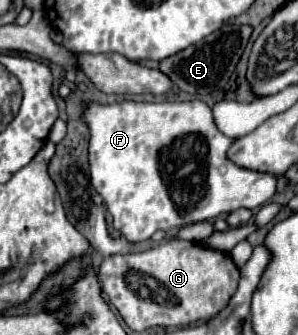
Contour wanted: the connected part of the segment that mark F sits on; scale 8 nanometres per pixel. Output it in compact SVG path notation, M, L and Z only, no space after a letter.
M123 101L105 107L91 103L85 113L85 121L91 129L91 185L103 197L109 213L113 215L113 227L131 243L149 241L151 235L159 229L169 231L173 227L185 227L199 221L213 221L215 217L227 215L241 207L257 209L265 205L265 201L269 201L277 191L275 175L241 169L225 157L233 139L227 139L215 127L211 109L203 101Z

